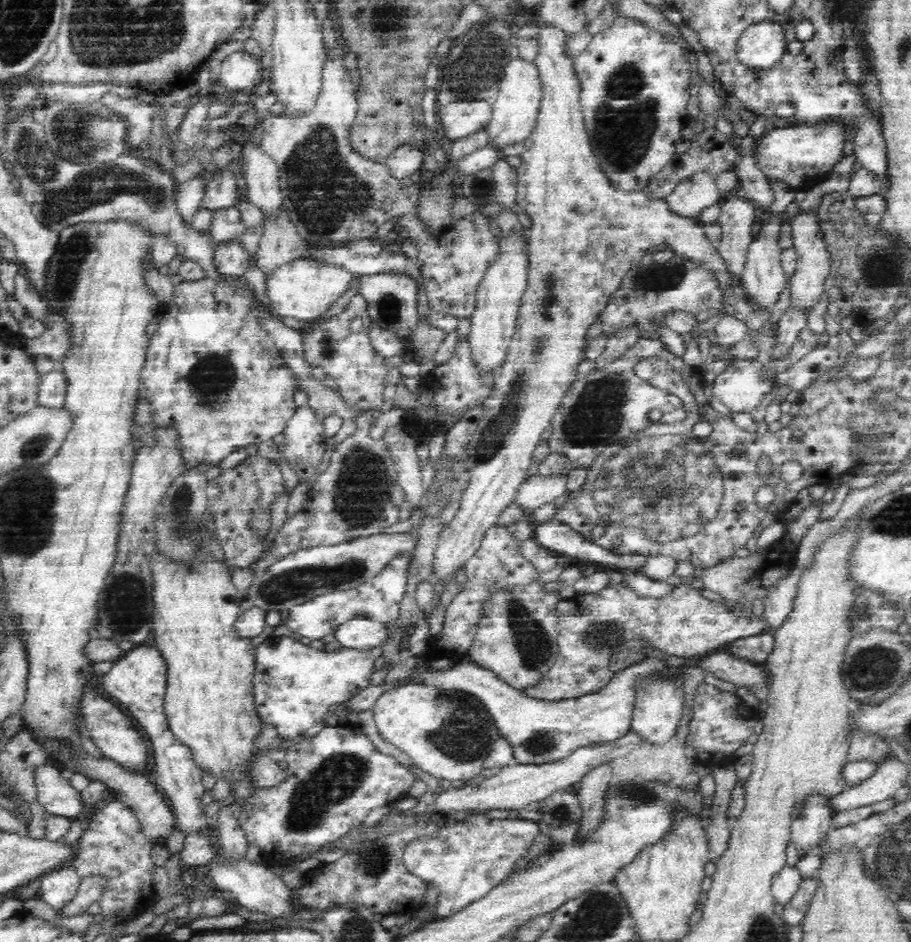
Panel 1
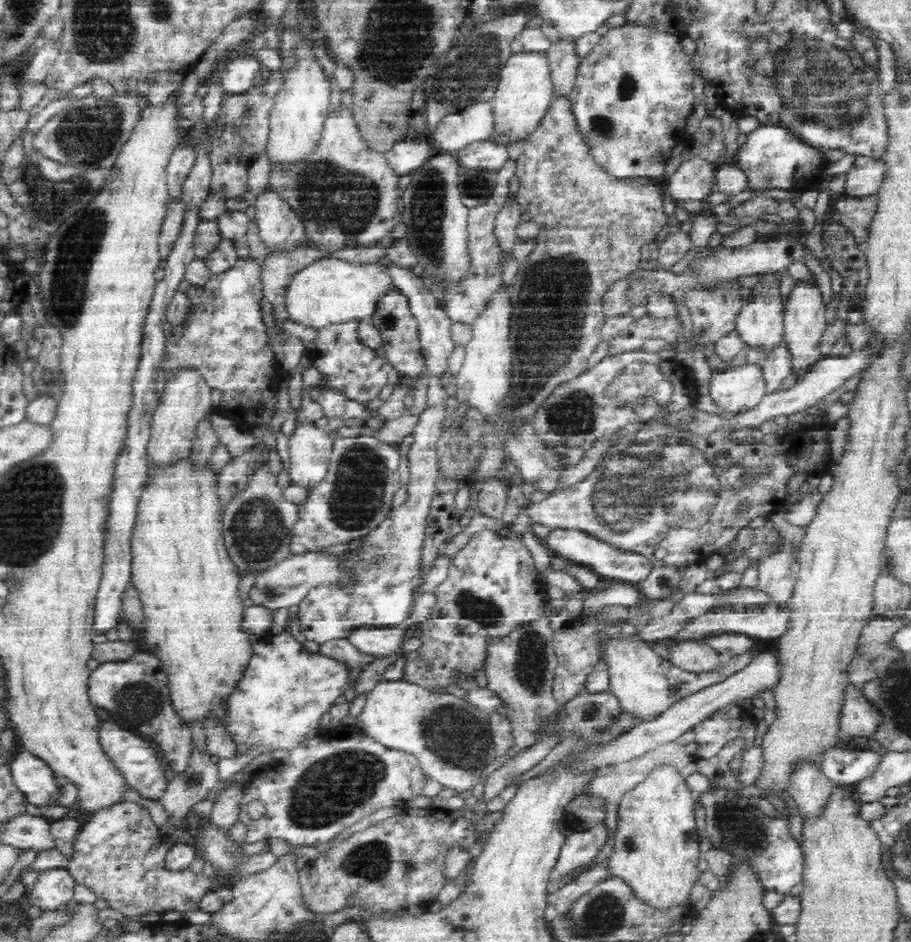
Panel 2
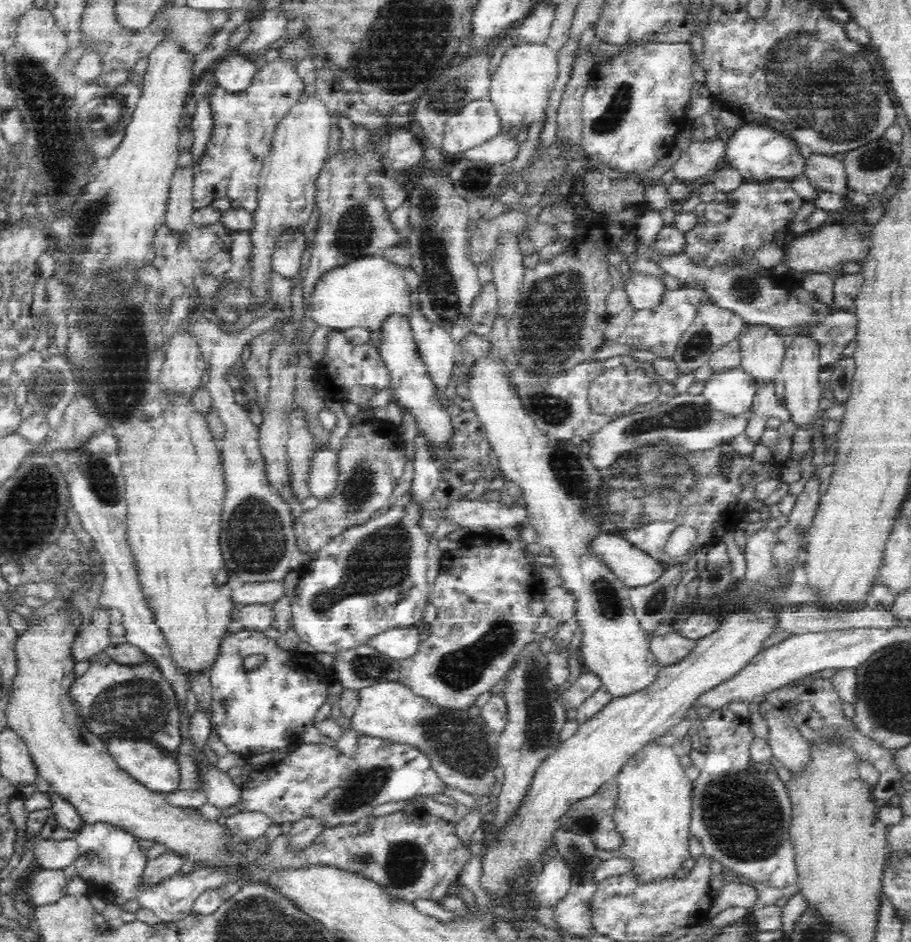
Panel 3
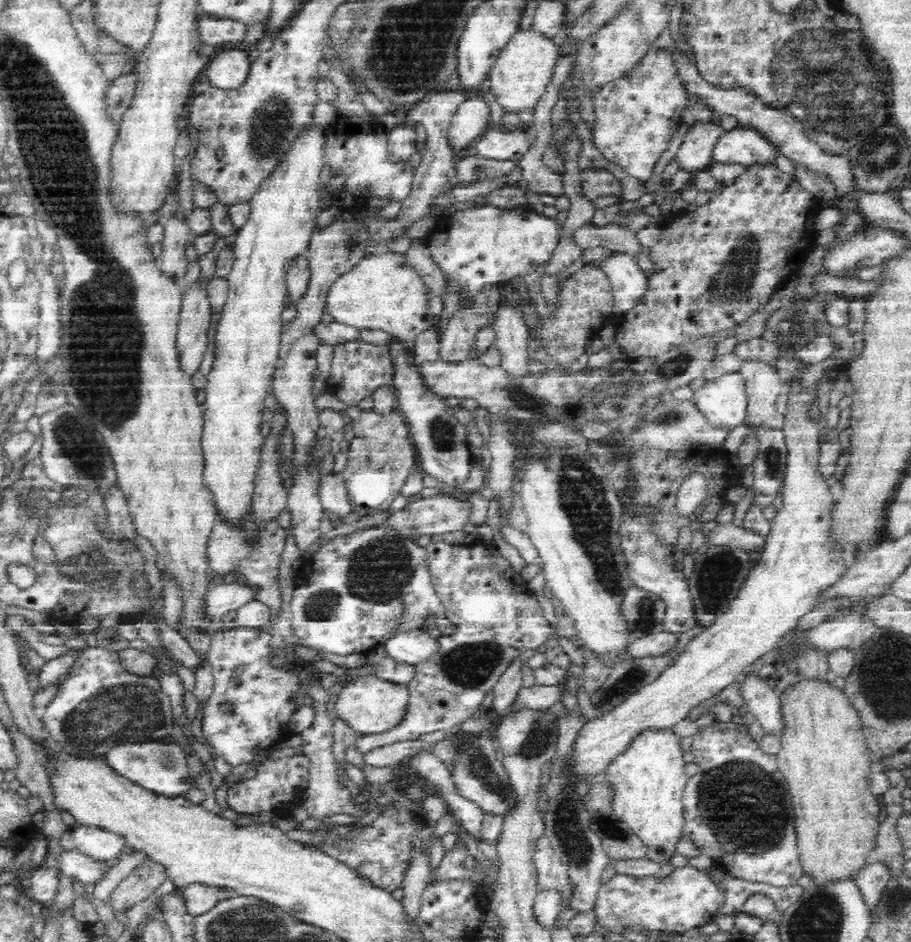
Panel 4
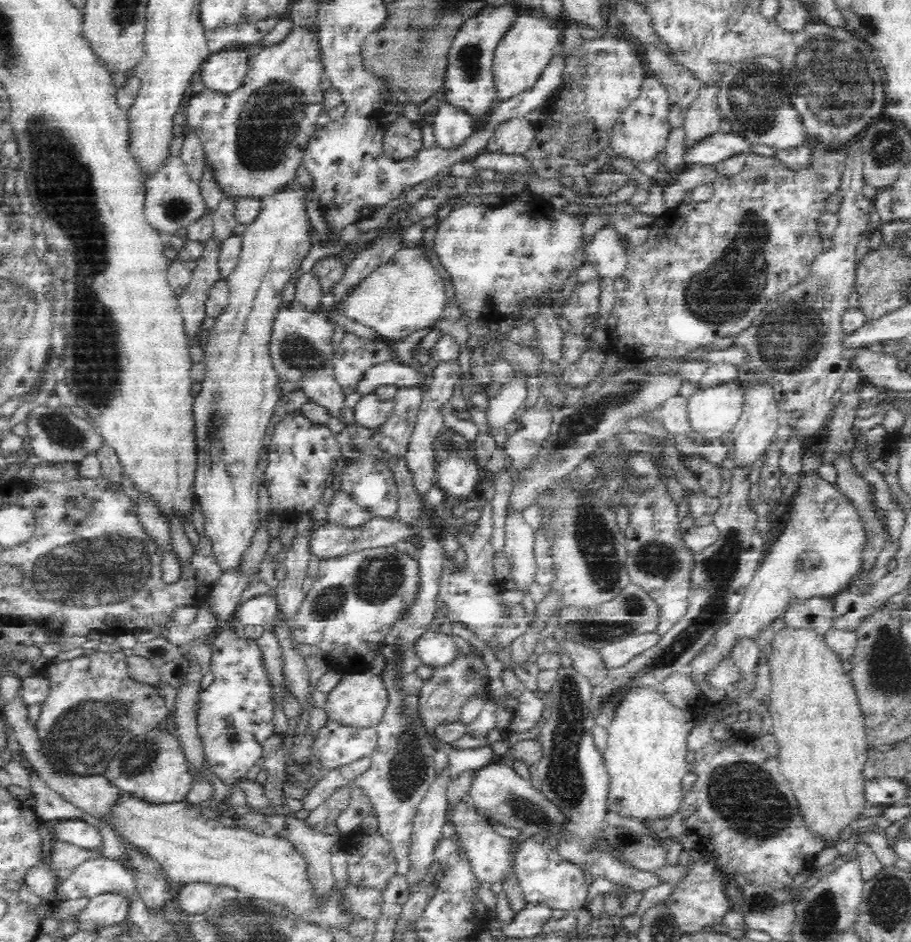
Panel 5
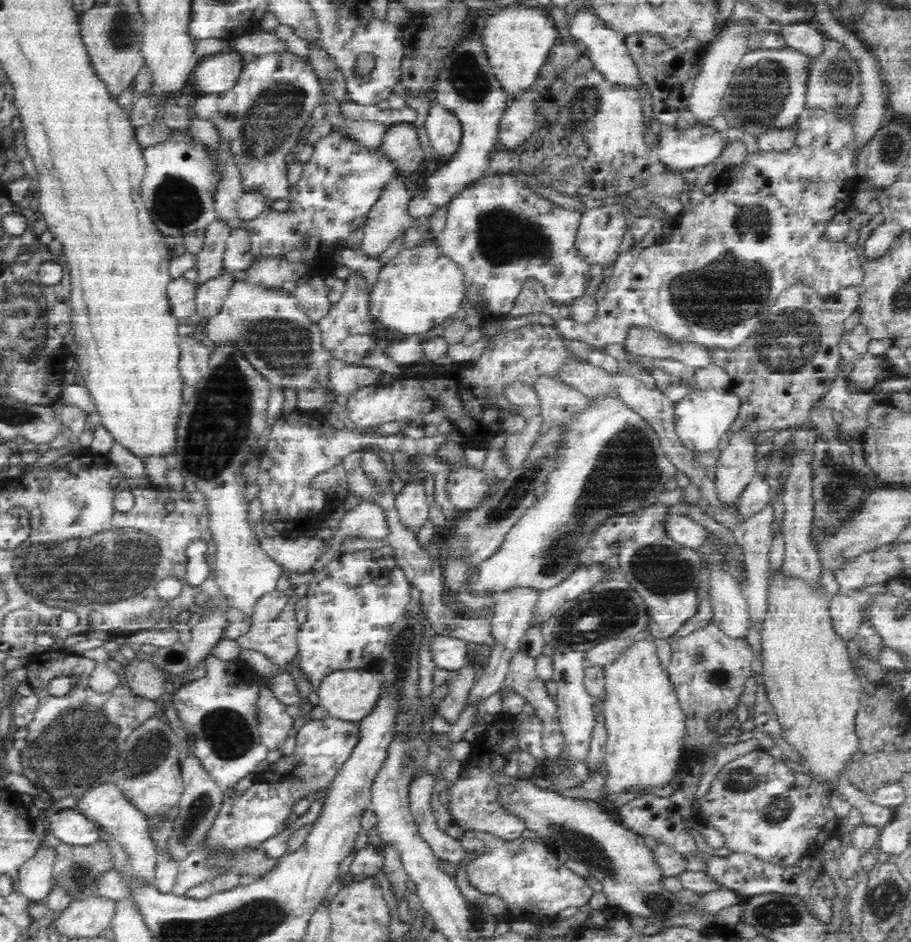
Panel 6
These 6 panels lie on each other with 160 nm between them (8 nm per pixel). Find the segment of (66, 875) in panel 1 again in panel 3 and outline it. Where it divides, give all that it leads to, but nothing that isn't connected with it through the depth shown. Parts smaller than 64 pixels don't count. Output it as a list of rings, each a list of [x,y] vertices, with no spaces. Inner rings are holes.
[[[45,869],[32,876],[29,884],[24,885],[25,893],[37,905],[50,904],[67,894],[67,882],[63,871]]]

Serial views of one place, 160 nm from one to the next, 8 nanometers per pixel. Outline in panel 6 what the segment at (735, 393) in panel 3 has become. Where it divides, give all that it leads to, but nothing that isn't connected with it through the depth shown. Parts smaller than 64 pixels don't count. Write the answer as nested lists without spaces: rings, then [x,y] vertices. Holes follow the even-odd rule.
[[[689,389],[688,394],[674,403],[674,428],[678,440],[690,451],[708,452],[717,448],[719,439],[728,430],[729,424],[738,412],[740,399],[735,394],[725,390],[700,391]]]

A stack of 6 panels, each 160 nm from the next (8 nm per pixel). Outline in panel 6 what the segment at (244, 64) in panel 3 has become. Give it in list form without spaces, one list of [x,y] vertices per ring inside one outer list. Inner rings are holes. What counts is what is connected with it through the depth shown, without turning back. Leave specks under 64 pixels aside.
[[[228,48],[213,56],[204,57],[193,68],[191,86],[198,93],[208,95],[229,91],[241,74],[241,57],[237,51]]]

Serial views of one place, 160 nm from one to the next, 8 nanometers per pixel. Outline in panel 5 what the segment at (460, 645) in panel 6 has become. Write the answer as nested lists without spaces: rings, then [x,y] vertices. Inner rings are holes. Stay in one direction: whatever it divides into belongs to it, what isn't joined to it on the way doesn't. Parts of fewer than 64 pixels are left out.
[[[436,627],[419,636],[415,649],[424,665],[436,669],[456,662],[460,656],[460,649],[452,635],[446,635]]]

